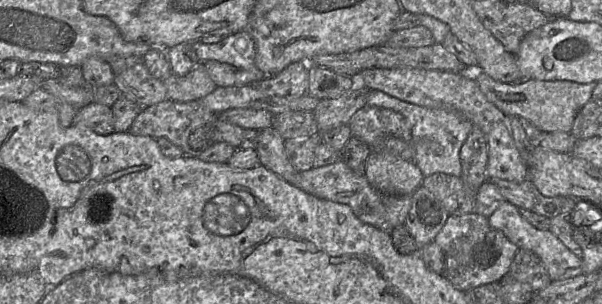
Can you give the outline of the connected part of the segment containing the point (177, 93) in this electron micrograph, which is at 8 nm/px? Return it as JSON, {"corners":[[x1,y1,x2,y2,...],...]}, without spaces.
{"corners":[[200,61,185,76,171,74,164,80,164,85,167,91,167,99,177,102,200,100,217,88,208,75,204,63]]}

